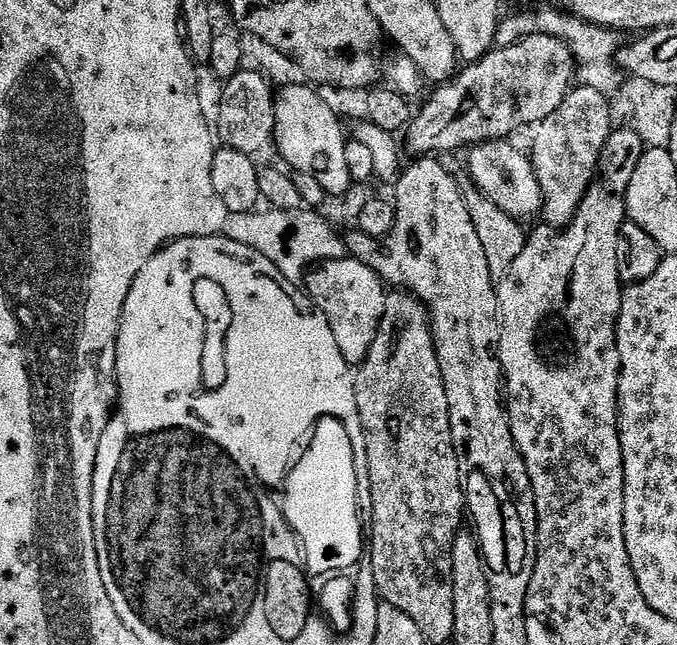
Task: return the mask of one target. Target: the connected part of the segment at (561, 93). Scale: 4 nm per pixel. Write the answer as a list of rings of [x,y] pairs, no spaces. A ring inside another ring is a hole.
[[[528,36],[508,49],[496,48],[479,63],[469,63],[466,70],[468,72],[451,81],[453,84],[439,89],[444,96],[452,96],[452,108],[448,108],[448,112],[452,112],[452,120],[456,120],[456,132],[452,132],[452,124],[444,124],[448,154],[452,154],[452,144],[461,144],[467,149],[464,140],[470,140],[474,146],[486,145],[484,136],[508,140],[515,137],[519,128],[531,129],[541,124],[562,106],[577,79],[576,59],[568,45],[550,36]],[[483,67],[492,72],[484,72]]]

